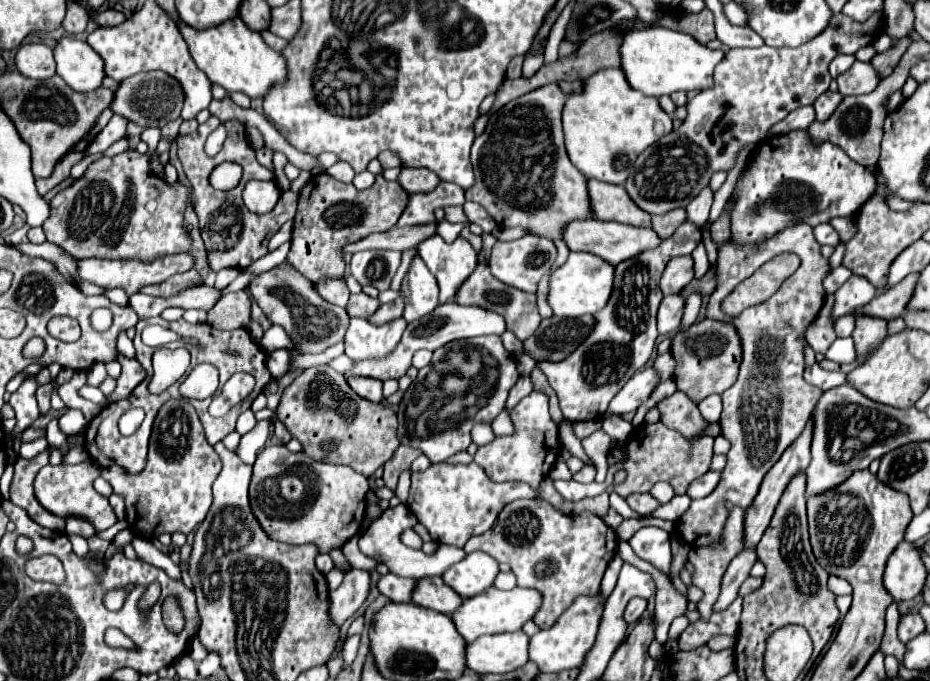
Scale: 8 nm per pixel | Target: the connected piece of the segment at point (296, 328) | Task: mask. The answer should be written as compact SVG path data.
M284 262L264 274L260 274L256 280L250 284L250 294L258 302L258 306L264 310L266 318L272 324L282 326L292 344L294 350L290 350L290 356L300 356L300 354L320 354L326 348L334 346L336 342L344 340L346 328L348 328L348 314L344 308L334 306L326 302L314 288L314 284L304 278L292 264Z

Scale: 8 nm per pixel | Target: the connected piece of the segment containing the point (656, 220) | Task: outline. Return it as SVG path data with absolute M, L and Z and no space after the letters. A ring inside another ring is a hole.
M678 208L674 212L666 212L662 216L652 216L652 228L658 232L658 236L662 238L668 238L676 232L676 228L680 224L686 222L686 210L684 208Z

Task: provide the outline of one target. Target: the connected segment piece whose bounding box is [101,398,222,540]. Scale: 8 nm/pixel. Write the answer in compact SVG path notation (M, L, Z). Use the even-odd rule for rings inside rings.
M178 398L168 400L156 416L146 468L138 474L128 474L112 465L102 469L101 477L111 484L114 493L124 498L125 519L134 534L152 540L156 532L158 536L174 532L188 534L206 518L212 504L212 484L220 470L220 456L206 442L196 410L186 398Z

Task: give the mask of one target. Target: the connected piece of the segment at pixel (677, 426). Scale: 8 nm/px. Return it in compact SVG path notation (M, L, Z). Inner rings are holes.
M674 392L672 396L658 402L658 410L660 422L686 438L698 438L710 426L710 422L700 416L698 406L684 392Z

